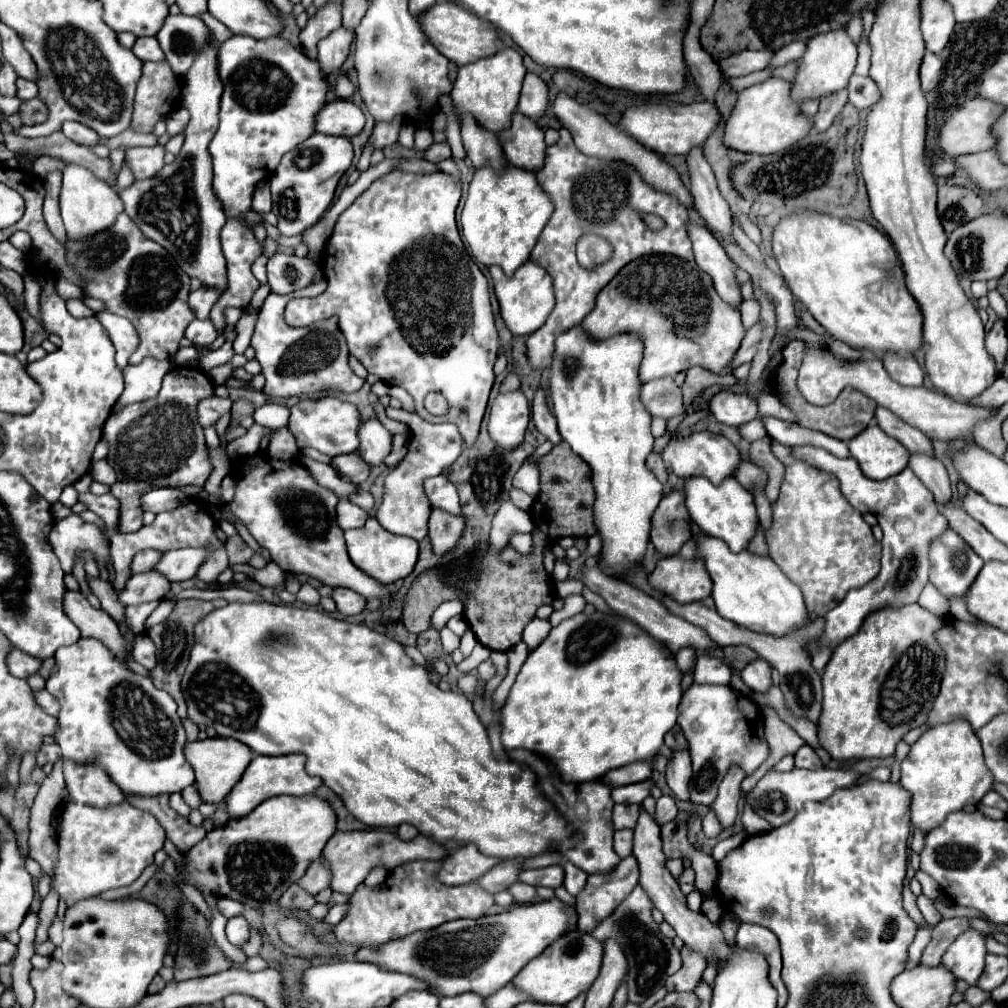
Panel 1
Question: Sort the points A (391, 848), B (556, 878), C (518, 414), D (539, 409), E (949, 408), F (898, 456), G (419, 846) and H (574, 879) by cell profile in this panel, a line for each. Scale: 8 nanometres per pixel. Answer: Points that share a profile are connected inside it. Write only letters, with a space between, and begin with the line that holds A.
A G
B
C
D
E
F
H

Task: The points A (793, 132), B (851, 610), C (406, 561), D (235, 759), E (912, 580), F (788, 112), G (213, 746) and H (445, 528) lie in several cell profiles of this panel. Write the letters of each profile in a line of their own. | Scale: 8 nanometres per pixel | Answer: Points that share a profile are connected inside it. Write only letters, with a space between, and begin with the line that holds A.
A F
B E
C
D G
H

